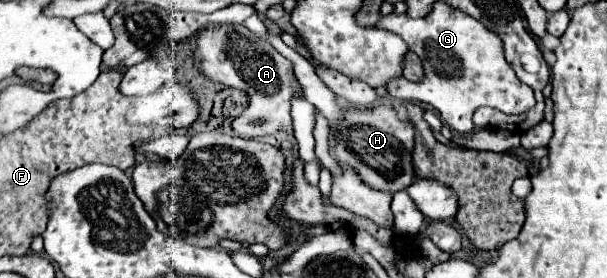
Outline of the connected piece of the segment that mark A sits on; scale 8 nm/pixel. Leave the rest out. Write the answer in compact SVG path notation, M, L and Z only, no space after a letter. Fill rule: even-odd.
M209 25L207 29L195 33L193 63L205 79L239 89L247 95L247 109L233 121L233 131L239 137L251 139L275 133L293 135L291 99L303 97L303 89L293 73L293 63L273 49L267 39L255 35L245 25ZM253 119L265 119L265 123L255 127L251 125Z

